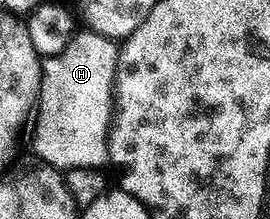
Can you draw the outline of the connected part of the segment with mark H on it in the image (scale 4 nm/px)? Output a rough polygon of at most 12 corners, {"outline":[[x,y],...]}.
{"outline":[[84,28],[43,59],[32,146],[61,172],[108,162],[119,55]]}

